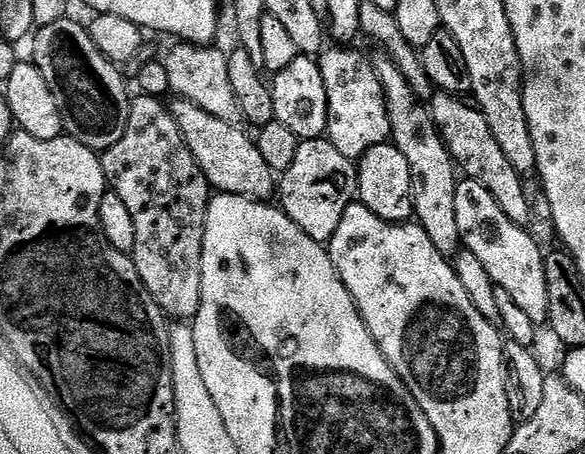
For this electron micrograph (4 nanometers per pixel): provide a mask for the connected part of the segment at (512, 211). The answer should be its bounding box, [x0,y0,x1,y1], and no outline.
[428,93,530,227]

